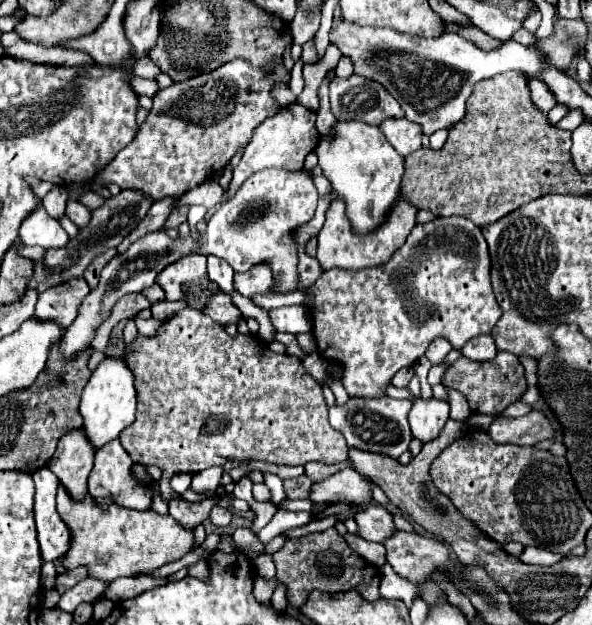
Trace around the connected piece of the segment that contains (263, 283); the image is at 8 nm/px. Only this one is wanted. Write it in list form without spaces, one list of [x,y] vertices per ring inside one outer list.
[[[265,264],[253,266],[251,270],[247,270],[243,274],[235,274],[235,278],[233,278],[235,290],[247,298],[253,294],[271,294],[269,284],[273,284],[273,274],[271,274],[269,266],[265,266]]]

